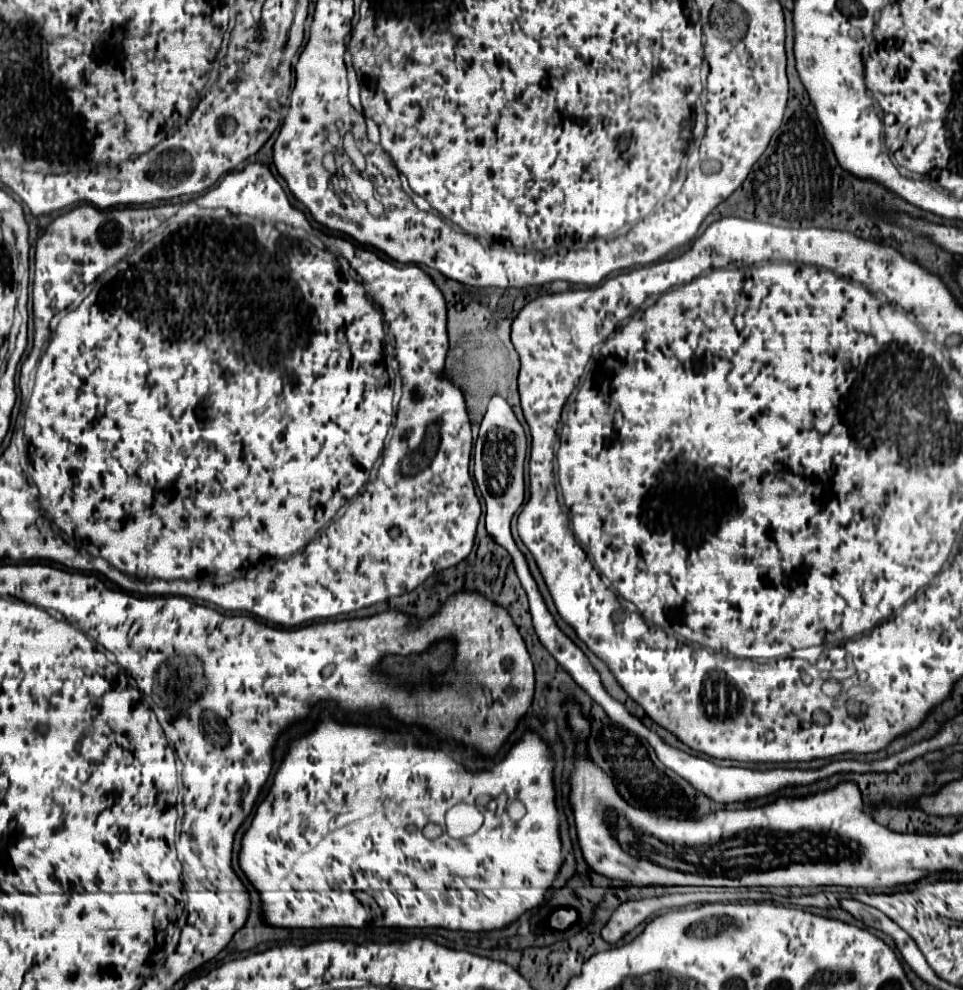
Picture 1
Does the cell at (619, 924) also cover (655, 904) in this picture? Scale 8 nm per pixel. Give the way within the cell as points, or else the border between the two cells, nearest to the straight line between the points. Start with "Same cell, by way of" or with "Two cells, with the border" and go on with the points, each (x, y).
Same cell, by way of (632, 919)

